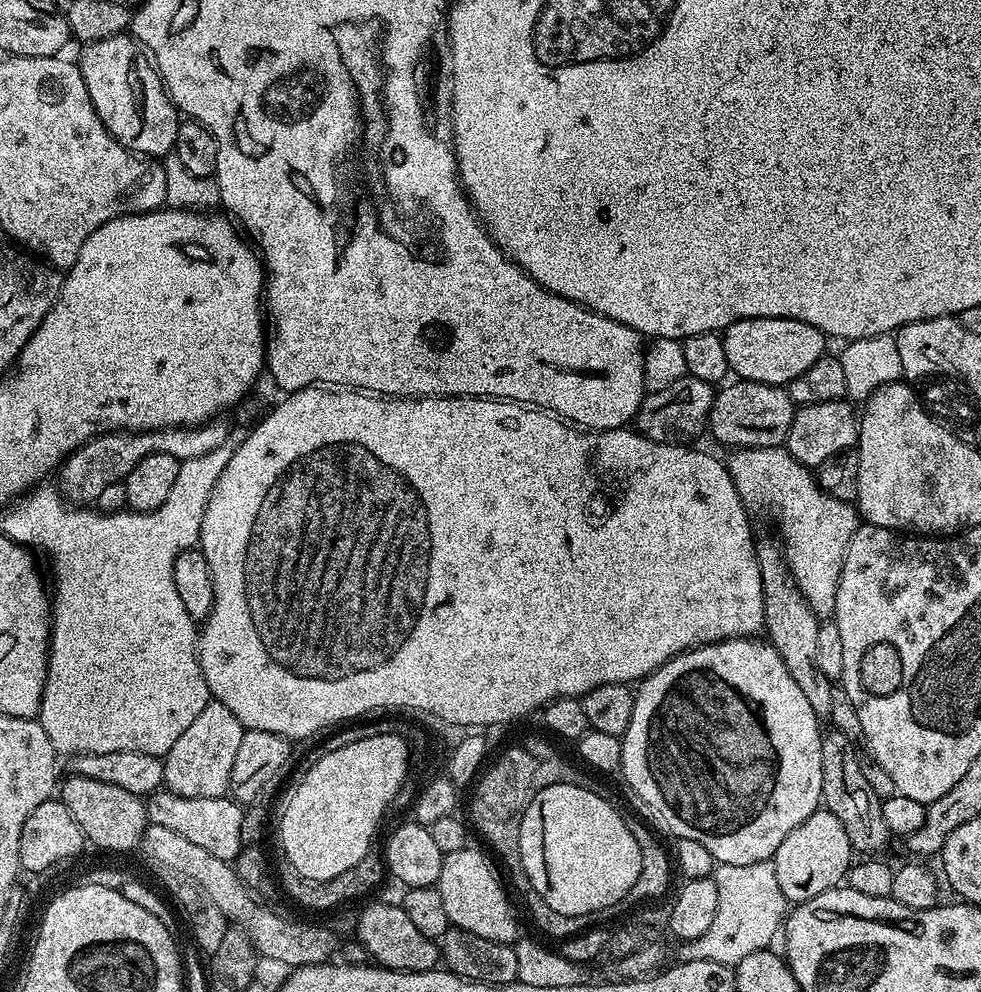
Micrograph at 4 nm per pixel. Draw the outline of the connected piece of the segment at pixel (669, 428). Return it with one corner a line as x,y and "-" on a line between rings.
677,376
669,379
663,386
645,395
640,409
636,411
635,431
641,432
646,438
659,444
691,445
695,441
692,440
695,436
705,435
713,395
713,385
693,376

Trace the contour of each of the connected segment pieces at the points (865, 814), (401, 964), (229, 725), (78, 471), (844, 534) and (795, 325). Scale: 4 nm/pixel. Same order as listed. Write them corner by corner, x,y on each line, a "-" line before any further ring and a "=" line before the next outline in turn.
828,730
822,736
822,796
825,809
834,814
846,830
853,851
860,854
878,854
892,835
882,816
882,800
874,794
870,782
861,770
857,745
846,734
=
399,903
366,905
356,920
356,936
382,968
393,968
396,972
431,972
441,963
437,941
421,934
410,918
406,918
=
209,699
205,708
200,711
198,718
190,722
190,727
170,746
170,750
162,757
164,762
164,788
169,792
178,794
182,798
218,798
228,796
232,783
232,771
234,770
234,758
238,754
238,745
242,743
246,729
222,702
=
223,419
210,420
206,424
185,426
182,428
154,428
150,432
139,430
117,430
103,432
102,435
87,440
76,449
59,469
58,487
69,501
80,506
91,505
97,498
119,485
142,462
142,458
150,458
150,454
170,454
181,462
190,458
202,458
202,454
210,454
210,450
218,450
218,446
229,443
228,428
=
781,446
778,448
738,448
731,453
732,457
727,457
726,463
728,466
728,473
734,482
734,486
738,490
740,500
744,503
744,507
748,509
749,513
760,516
769,516
774,523
780,527
779,539
782,541
784,550
784,557
788,560
788,570
791,572
794,582
798,586
798,590
806,598
806,602
812,608
812,612
817,618
832,618
836,614
836,599
838,598
838,578
842,574
842,562
846,558
846,550
850,546
850,538
855,534
858,527
858,512
849,501
836,500
833,496
821,490
820,485
816,483
815,475
809,469
805,468
803,464
799,464
792,455
789,454
787,447
=
746,318
723,329
726,362
741,380
787,386
798,374
806,374
826,355
826,337
814,326
794,318

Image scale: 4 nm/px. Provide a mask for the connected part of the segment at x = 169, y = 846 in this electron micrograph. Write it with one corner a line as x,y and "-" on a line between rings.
149,824
144,829
144,838
142,841
142,849
156,864
161,864
168,872
177,872
177,877
183,878
191,884
196,884
204,891
206,896
214,902
214,906
218,906
218,910
222,910
224,917
233,925
239,926
250,937
255,951
261,957
264,956
268,960
273,960
276,964
285,964
285,969
301,968
302,966
310,966
311,964
326,964
333,959
332,956
336,952
336,936
328,928
323,928
320,924
303,924
300,920
291,920
288,916
275,916
272,912
260,908
260,904
251,896
253,894
247,884
244,884
242,878
235,872
233,865
229,861
222,858
214,858
214,854
209,854
206,850
202,850
202,846
197,846
194,842
190,842
187,838
180,837
177,832
165,830
162,826
154,826

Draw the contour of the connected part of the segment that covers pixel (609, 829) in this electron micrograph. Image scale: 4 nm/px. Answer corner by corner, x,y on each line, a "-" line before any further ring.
555,784
543,788
534,802
526,806
520,823
518,846
529,889
544,899
551,909
566,915
590,915
604,908
616,908
630,886
638,882
638,874
642,870
636,832
628,829
627,822
610,801
603,800
584,784

